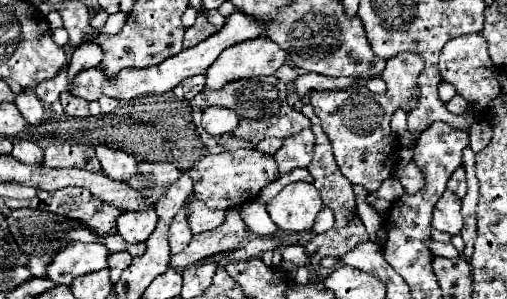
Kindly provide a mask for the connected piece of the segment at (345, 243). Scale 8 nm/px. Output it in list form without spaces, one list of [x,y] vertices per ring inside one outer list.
[[[314,125],[312,127],[314,135],[316,135],[316,145],[314,145],[314,157],[308,165],[308,171],[310,175],[314,177],[314,185],[316,189],[320,191],[322,195],[322,201],[328,209],[332,209],[334,217],[336,217],[336,225],[322,233],[322,235],[316,235],[312,237],[304,247],[308,251],[308,257],[310,257],[310,269],[318,271],[320,269],[320,259],[326,257],[326,255],[346,255],[352,247],[356,247],[358,243],[362,241],[368,241],[368,235],[366,235],[366,229],[364,229],[364,223],[358,219],[356,215],[356,203],[354,203],[354,191],[352,191],[352,183],[338,171],[338,165],[334,161],[334,155],[332,155],[332,145],[330,145],[330,139],[328,135],[322,131],[320,125]]]

